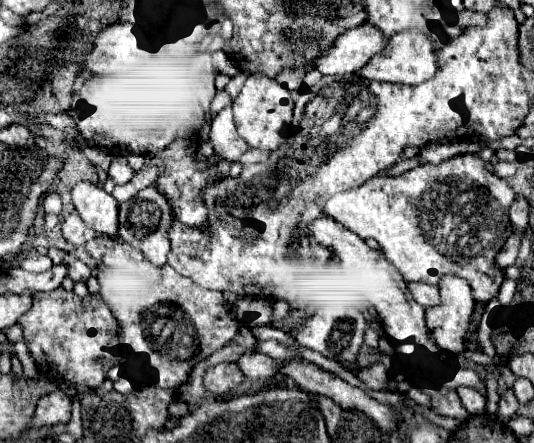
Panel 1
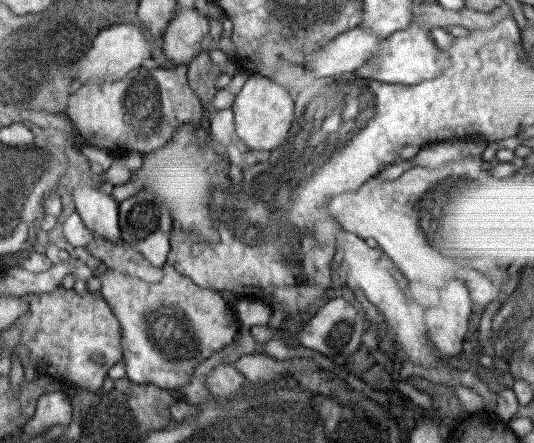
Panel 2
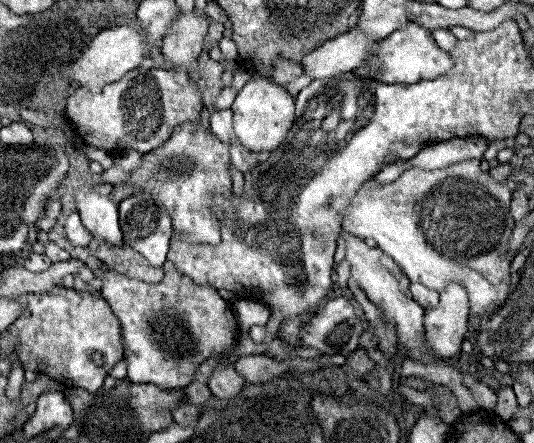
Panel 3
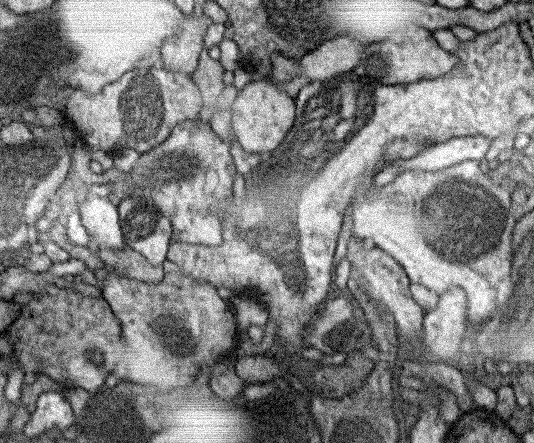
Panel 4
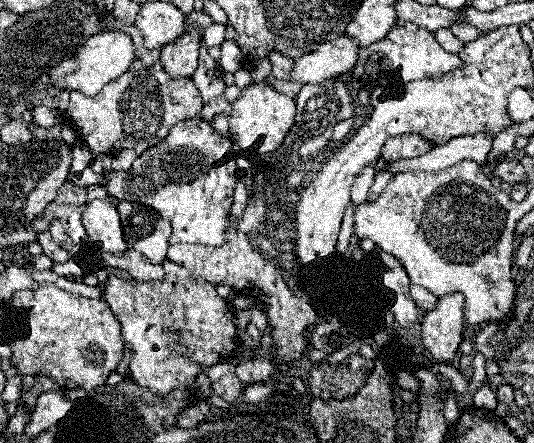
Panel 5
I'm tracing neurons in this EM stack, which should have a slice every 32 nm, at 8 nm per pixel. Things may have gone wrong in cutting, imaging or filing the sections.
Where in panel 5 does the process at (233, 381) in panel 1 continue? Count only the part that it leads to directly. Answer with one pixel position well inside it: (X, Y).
(229, 387)

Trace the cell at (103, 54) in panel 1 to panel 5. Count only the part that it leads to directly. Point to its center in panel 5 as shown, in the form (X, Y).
(105, 56)

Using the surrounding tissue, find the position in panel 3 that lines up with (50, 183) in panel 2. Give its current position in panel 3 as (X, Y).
(50, 183)

